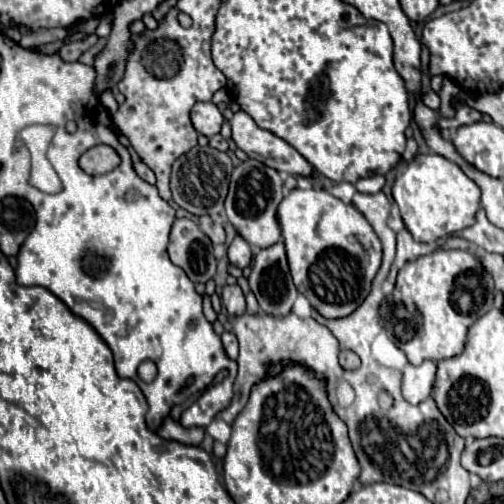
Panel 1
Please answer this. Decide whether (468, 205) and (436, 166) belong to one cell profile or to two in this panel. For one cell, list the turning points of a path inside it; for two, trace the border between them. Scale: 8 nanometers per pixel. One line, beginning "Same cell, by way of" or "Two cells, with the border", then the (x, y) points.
Same cell, by way of (458, 196)

